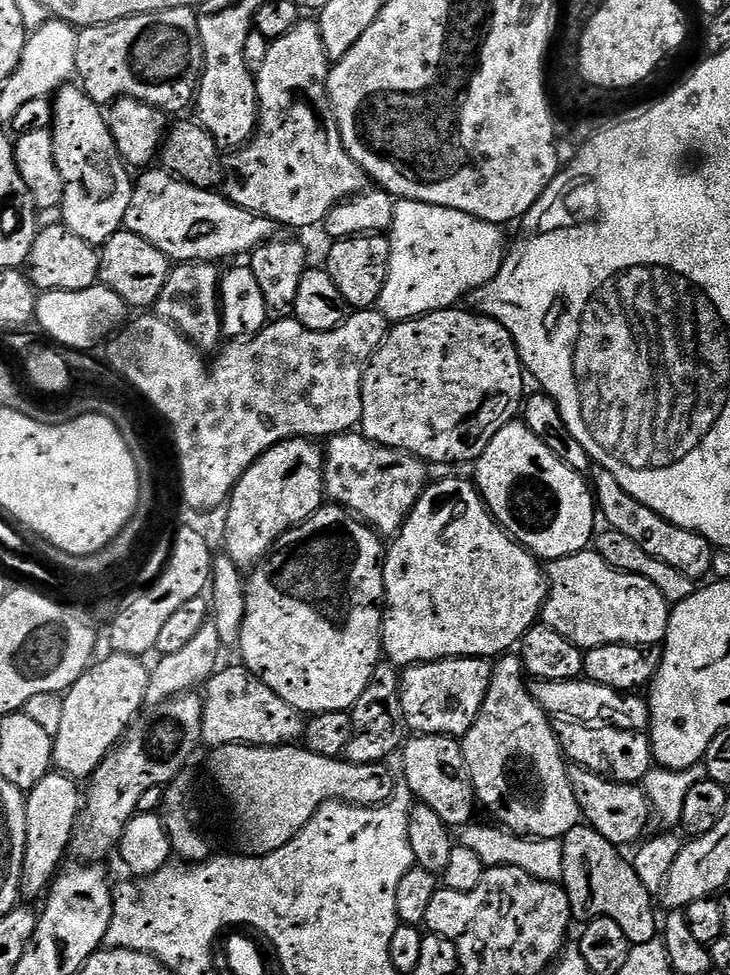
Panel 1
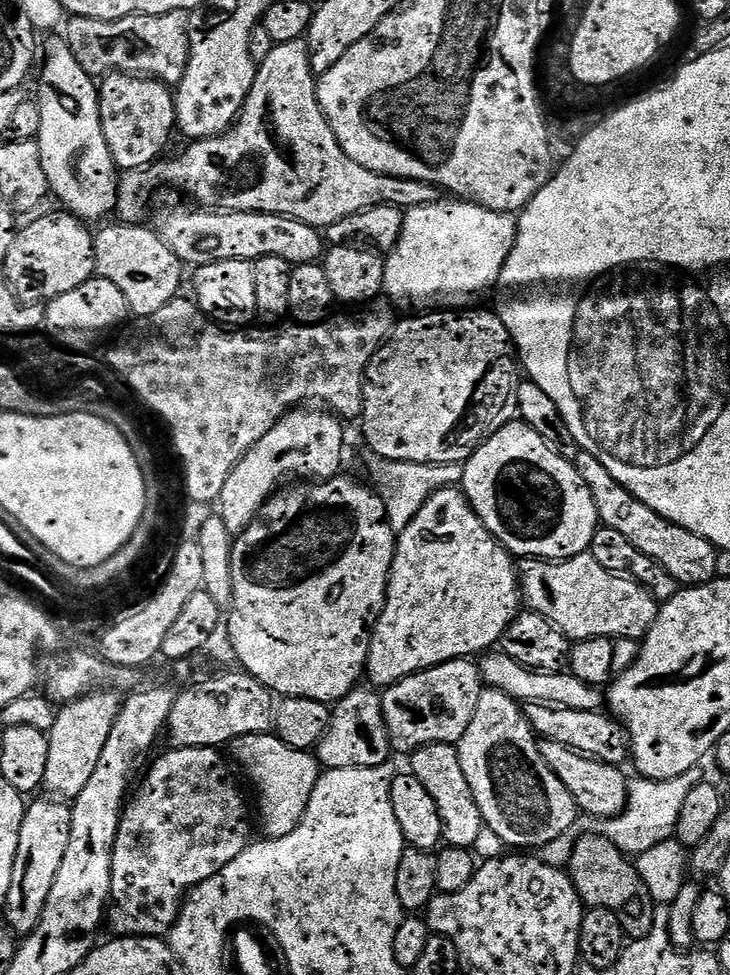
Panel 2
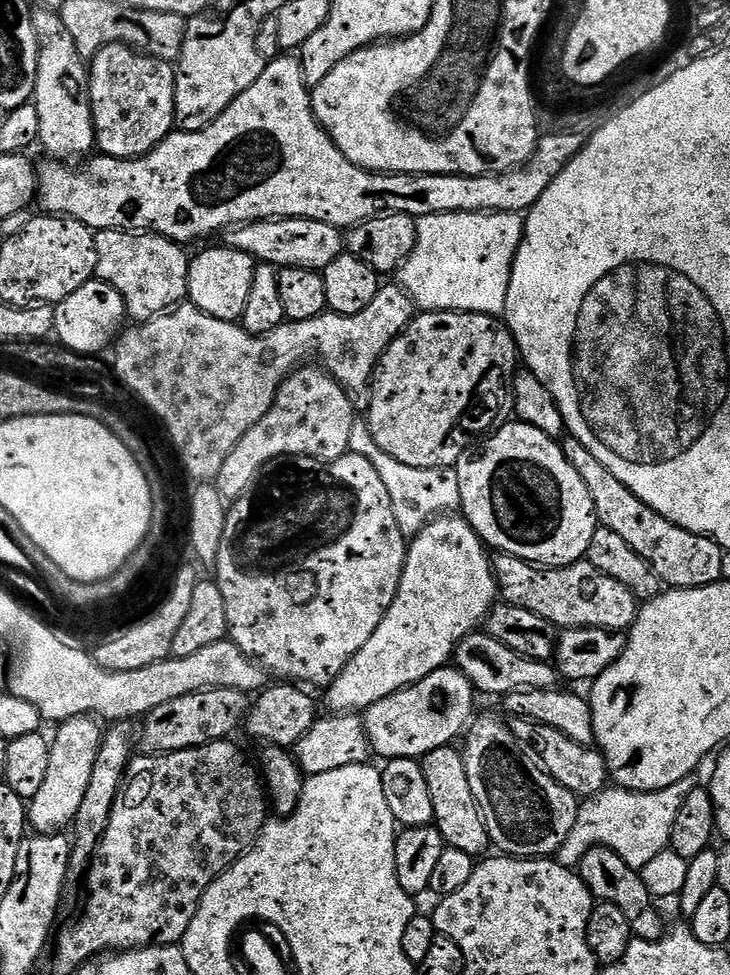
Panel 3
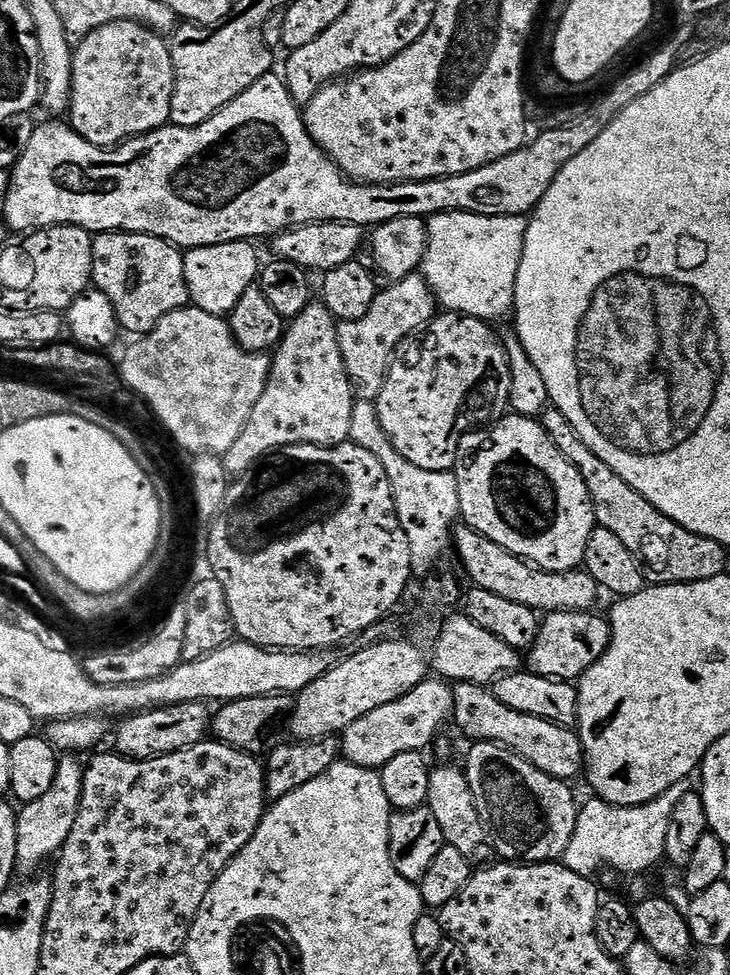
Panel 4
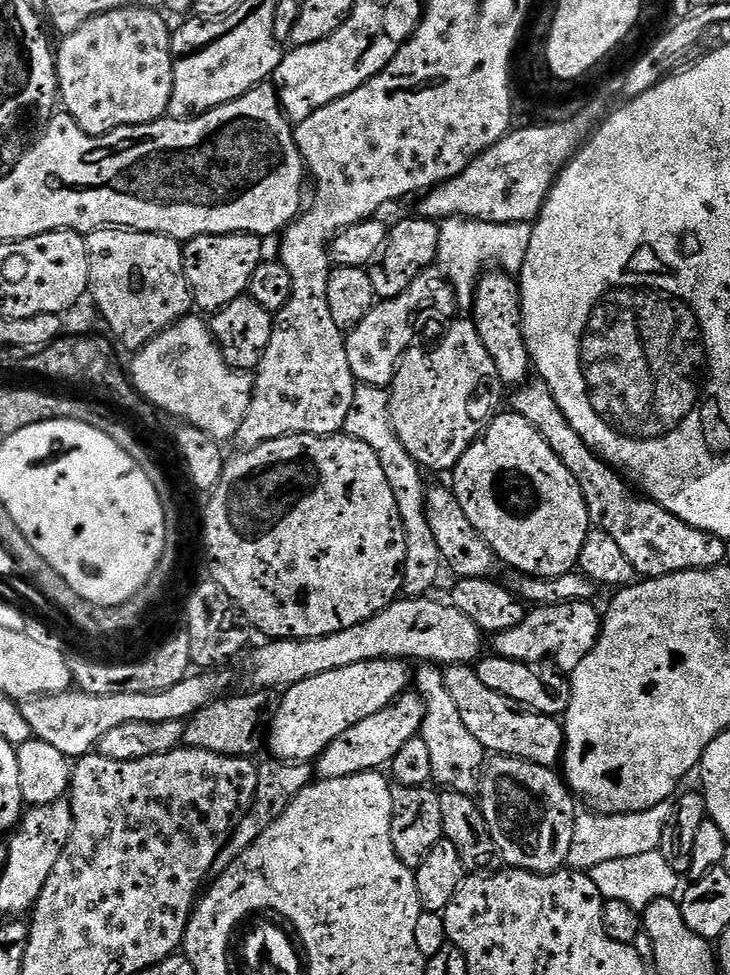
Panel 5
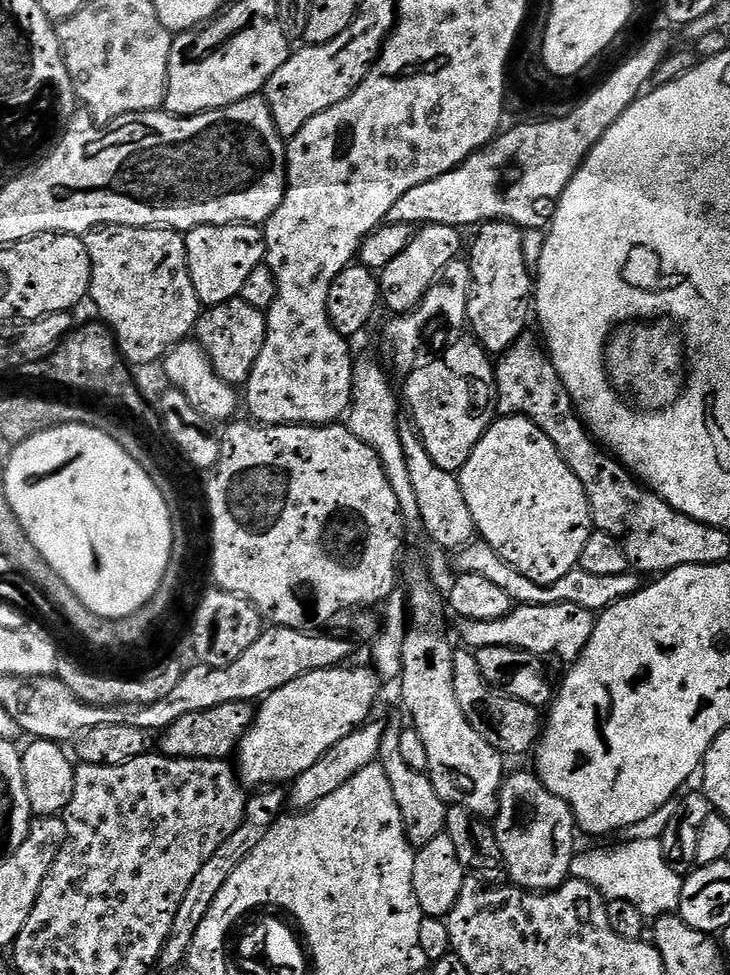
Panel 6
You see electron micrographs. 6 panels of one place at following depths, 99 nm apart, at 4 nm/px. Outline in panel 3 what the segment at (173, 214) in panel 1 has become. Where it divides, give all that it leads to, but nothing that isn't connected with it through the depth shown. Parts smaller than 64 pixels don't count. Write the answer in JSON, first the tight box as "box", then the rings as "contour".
{"box":[222,218,346,273],"contour":[[[306,218],[256,220],[252,224],[227,229],[222,239],[227,247],[250,254],[261,264],[273,264],[278,269],[302,266],[318,273],[323,273],[324,268],[330,266],[330,262],[334,262],[334,258],[338,258],[346,248],[346,236],[341,229]]]}

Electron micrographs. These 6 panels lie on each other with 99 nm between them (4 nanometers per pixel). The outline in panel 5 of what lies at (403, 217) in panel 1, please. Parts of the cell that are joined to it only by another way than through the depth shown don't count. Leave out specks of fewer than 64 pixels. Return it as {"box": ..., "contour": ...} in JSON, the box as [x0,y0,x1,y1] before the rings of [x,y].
{"box":[439,220,532,309],"contour":[[[445,220],[440,224],[439,267],[452,281],[456,291],[456,302],[461,309],[472,307],[472,298],[476,287],[485,272],[499,270],[509,274],[518,274],[524,269],[526,254],[530,250],[532,224],[495,224],[481,220]]]}

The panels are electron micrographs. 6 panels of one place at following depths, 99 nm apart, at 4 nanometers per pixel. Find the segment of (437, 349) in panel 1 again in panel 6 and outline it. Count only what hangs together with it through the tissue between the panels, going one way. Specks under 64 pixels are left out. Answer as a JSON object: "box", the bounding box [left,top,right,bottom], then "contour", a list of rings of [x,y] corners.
{"box":[402,339,494,474],"contour":[[[467,339],[450,345],[437,360],[411,369],[404,384],[404,396],[402,392],[403,403],[408,403],[412,411],[411,423],[415,424],[434,466],[457,474],[466,466],[466,458],[470,458],[474,446],[478,446],[494,419],[493,357],[475,339]]]}

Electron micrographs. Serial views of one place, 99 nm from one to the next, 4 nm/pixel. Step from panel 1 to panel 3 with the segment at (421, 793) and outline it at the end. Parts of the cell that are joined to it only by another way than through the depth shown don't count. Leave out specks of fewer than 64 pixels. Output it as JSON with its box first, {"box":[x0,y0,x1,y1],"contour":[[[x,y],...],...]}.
{"box":[420,746,490,858],"contour":[[[456,746],[430,750],[430,754],[422,757],[420,765],[422,774],[426,774],[426,787],[434,802],[434,827],[442,834],[445,845],[454,850],[462,850],[462,854],[470,854],[474,858],[483,857],[487,853],[484,851],[490,848],[490,841],[484,815],[480,813],[474,790],[470,790],[463,751]]]}

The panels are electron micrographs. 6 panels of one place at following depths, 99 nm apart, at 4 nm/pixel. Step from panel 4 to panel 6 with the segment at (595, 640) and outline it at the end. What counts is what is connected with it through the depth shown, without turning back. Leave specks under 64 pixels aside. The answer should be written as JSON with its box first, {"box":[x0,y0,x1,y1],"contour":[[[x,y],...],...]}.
{"box":[460,604,596,666],"contour":[[[522,604],[513,607],[511,612],[502,618],[494,618],[494,622],[474,622],[473,620],[460,620],[460,640],[465,649],[475,650],[486,646],[510,646],[523,648],[526,652],[533,652],[541,658],[548,658],[551,652],[556,652],[560,660],[565,660],[565,665],[571,666],[582,654],[586,642],[590,642],[590,634],[596,625],[596,616],[577,604]]]}

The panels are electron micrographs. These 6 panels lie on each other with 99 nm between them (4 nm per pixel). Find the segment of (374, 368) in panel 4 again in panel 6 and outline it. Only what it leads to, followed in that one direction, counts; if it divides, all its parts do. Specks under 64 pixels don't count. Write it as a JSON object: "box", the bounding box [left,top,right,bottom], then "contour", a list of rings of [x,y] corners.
{"box":[388,258,470,370],"contour":[[[457,258],[446,266],[446,270],[440,275],[439,280],[426,290],[422,302],[412,312],[403,313],[399,318],[392,318],[388,324],[388,340],[392,343],[392,352],[396,355],[396,364],[403,370],[411,370],[417,367],[421,359],[420,347],[424,344],[424,331],[431,324],[445,324],[448,328],[464,328],[468,322],[466,314],[466,302],[470,298],[470,266],[467,259]]]}

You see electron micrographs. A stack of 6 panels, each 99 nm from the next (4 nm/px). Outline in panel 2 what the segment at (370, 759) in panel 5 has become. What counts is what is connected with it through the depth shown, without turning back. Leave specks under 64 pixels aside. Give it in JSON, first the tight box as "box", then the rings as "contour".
{"box":[382,658,481,754],"contour":[[[468,658],[440,664],[383,689],[382,710],[393,749],[411,754],[427,744],[459,745],[474,718],[474,710],[478,710],[481,691],[480,665]]]}

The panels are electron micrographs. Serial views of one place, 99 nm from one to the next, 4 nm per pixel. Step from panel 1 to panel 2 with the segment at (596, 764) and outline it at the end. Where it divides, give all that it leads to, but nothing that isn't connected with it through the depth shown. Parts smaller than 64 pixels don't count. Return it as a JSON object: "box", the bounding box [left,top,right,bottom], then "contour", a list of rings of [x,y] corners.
{"box":[524,704,630,765],"contour":[[[524,704],[524,717],[530,722],[537,737],[546,740],[557,740],[562,746],[570,746],[584,756],[591,756],[594,760],[604,760],[608,764],[623,765],[630,756],[628,732],[623,724],[611,714],[603,711],[566,710],[555,708],[549,704]]]}

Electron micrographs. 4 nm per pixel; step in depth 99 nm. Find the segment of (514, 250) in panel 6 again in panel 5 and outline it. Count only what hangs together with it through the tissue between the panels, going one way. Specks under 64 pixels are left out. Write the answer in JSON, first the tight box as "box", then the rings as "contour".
{"box":[470,270,534,386],"contour":[[[499,270],[485,272],[480,285],[476,287],[476,295],[472,298],[470,319],[476,325],[478,336],[482,338],[482,346],[490,350],[490,358],[494,358],[494,366],[498,366],[498,374],[503,384],[519,386],[525,383],[533,375],[534,365],[520,325],[522,302],[517,277]]]}

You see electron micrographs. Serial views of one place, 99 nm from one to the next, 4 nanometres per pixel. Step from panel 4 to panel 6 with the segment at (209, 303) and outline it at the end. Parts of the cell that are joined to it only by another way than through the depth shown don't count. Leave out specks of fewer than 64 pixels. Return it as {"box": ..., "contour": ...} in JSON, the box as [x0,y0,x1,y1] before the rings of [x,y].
{"box":[184,224,264,306],"contour":[[[254,224],[198,226],[184,236],[190,278],[201,305],[211,306],[239,297],[254,266],[264,263],[264,234]]]}

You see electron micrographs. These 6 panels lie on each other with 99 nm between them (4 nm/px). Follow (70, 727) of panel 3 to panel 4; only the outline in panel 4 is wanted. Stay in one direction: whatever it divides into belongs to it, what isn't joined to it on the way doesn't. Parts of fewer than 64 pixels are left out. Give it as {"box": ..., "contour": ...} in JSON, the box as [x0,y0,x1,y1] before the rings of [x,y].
{"box":[16,754,85,874],"contour":[[[64,754],[57,759],[54,783],[50,791],[42,794],[42,798],[34,798],[34,802],[23,805],[16,813],[16,867],[24,874],[32,874],[39,864],[53,859],[64,847],[66,838],[70,838],[70,830],[74,830],[74,818],[78,818],[78,806],[82,802],[82,778],[85,765],[80,764],[81,757],[76,754]]]}

